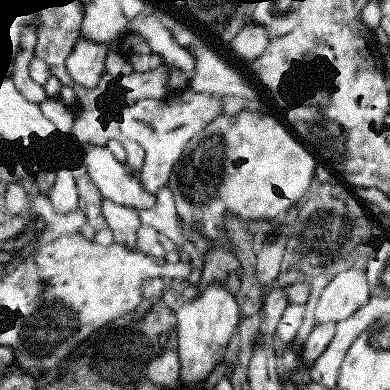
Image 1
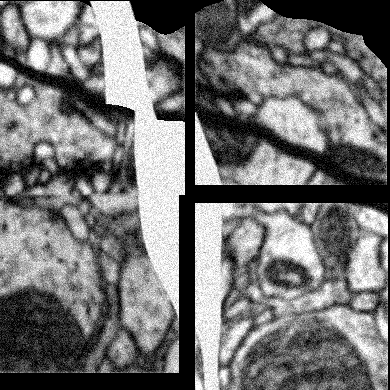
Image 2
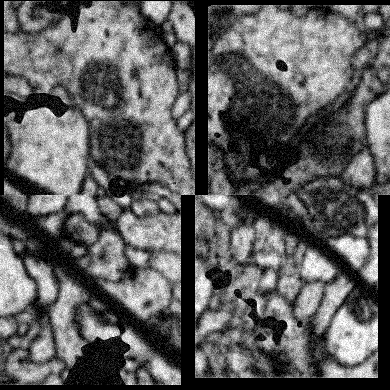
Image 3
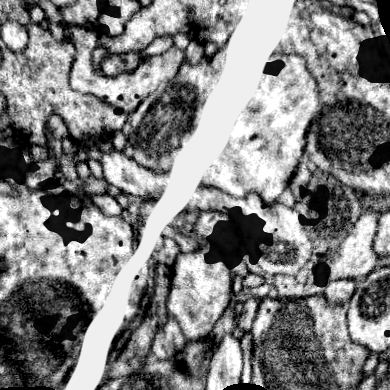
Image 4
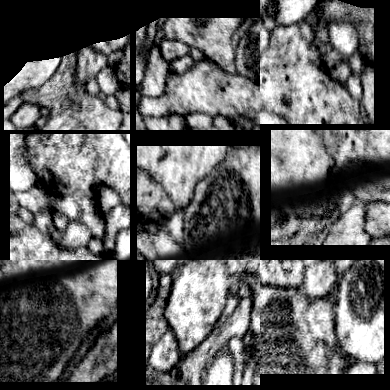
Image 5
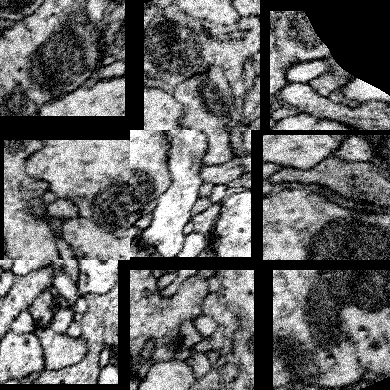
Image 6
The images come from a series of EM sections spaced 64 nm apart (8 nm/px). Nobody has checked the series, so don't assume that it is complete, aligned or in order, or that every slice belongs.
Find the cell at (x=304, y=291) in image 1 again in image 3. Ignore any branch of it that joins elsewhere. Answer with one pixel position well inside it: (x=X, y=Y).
(x=267, y=259)

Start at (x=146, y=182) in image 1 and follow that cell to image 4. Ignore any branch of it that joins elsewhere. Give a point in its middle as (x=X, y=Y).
(x=127, y=91)

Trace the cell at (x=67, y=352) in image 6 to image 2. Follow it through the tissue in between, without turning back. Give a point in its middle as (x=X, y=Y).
(x=13, y=32)

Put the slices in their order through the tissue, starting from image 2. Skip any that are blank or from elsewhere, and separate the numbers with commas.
2, 4, 5, 6, 3, 1

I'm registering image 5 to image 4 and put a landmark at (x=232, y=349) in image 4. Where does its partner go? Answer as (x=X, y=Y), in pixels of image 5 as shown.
(x=228, y=355)

